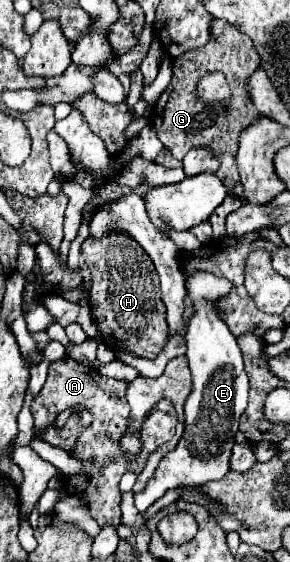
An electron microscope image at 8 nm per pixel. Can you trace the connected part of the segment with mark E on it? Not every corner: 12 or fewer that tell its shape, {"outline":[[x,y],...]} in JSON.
{"outline":[[185,273],[193,393],[185,433],[137,509],[221,479],[247,407],[241,349],[217,309],[233,283]]}

